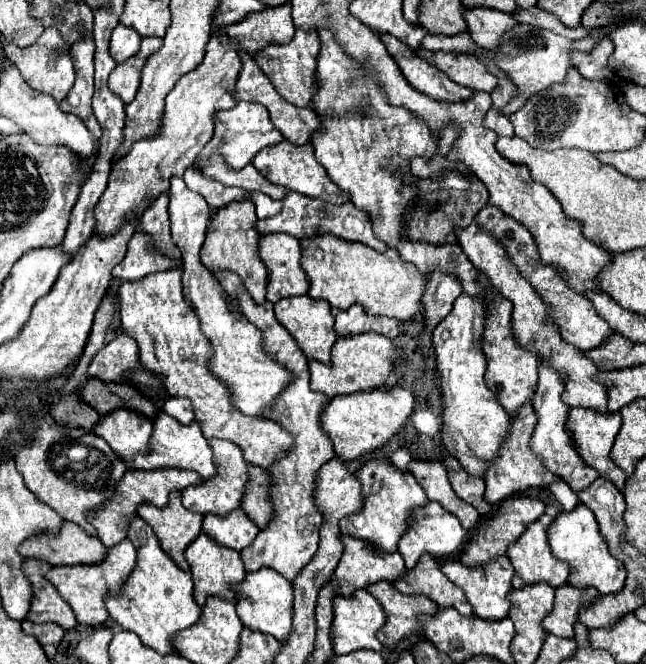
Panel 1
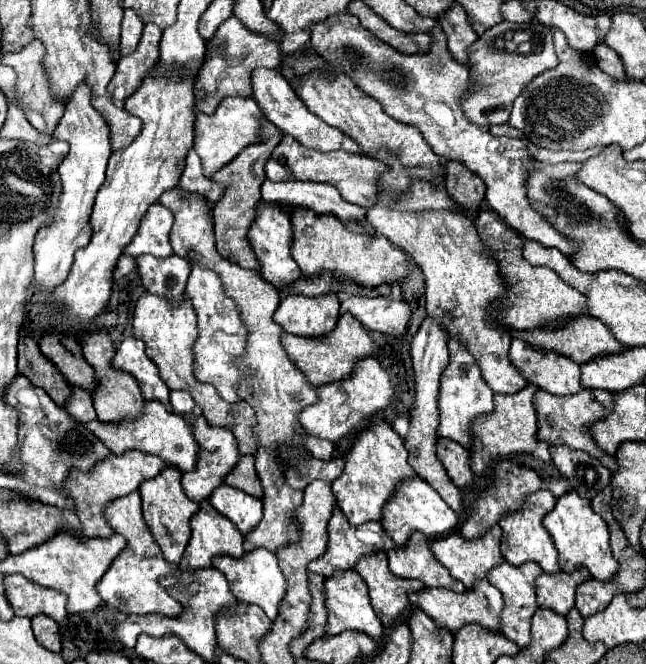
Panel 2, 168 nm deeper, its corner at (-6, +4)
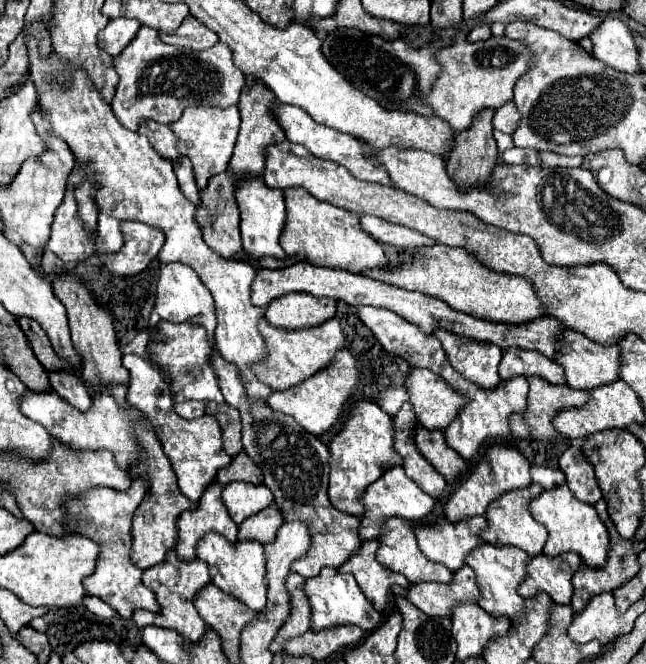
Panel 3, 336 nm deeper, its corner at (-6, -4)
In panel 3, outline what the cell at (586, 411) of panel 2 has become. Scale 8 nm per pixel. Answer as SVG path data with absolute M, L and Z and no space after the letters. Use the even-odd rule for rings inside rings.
M528 377L528 421L526 421L526 411L524 415L512 415L512 435L518 439L560 439L560 435L556 433L554 425L552 425L552 417L566 407L582 407L588 401L588 393L586 391L576 391L568 385L564 387L554 387L552 383L544 383L544 379L536 379L536 377Z

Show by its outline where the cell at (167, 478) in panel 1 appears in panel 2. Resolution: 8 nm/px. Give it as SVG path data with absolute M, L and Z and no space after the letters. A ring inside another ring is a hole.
M128 451L124 455L114 455L112 459L104 459L100 461L90 473L80 473L80 471L72 471L70 479L64 485L64 491L74 497L76 501L76 513L82 521L82 529L86 537L112 537L112 527L108 527L108 521L104 519L104 511L108 507L108 503L112 503L112 499L124 497L132 491L136 491L140 487L142 481L146 479L154 479L162 469L166 467L164 459L156 457L156 455L146 455L142 451Z

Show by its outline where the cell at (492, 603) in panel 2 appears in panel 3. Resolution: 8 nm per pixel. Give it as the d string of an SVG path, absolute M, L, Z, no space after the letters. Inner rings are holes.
M464 565L454 573L452 583L414 583L404 589L406 599L420 611L432 617L450 617L452 607L462 601L478 601L478 587L474 581L474 571Z

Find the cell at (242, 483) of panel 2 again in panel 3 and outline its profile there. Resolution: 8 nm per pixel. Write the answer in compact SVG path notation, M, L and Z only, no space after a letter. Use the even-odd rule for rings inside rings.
M242 451L240 455L232 457L232 463L218 471L216 481L222 485L228 485L230 481L246 481L260 485L262 483L262 471L248 459L248 455Z

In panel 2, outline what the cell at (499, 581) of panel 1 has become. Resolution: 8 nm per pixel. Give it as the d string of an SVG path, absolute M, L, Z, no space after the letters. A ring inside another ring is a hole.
M494 527L494 531L488 531L482 539L476 539L476 541L466 541L466 539L462 539L462 535L450 533L444 539L432 541L430 549L432 549L434 557L450 571L450 575L454 579L462 581L466 589L474 589L476 581L486 579L490 569L504 563L504 557L502 557L502 551L500 551L500 541L502 541L502 531L500 531L500 527Z

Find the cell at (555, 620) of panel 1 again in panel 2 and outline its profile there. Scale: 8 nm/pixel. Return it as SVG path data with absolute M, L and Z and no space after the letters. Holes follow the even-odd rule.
M578 569L572 573L560 571L554 575L540 575L540 579L536 579L538 605L542 609L552 609L554 613L566 617L568 611L574 607L576 587L588 579L592 579L592 575L586 569Z

